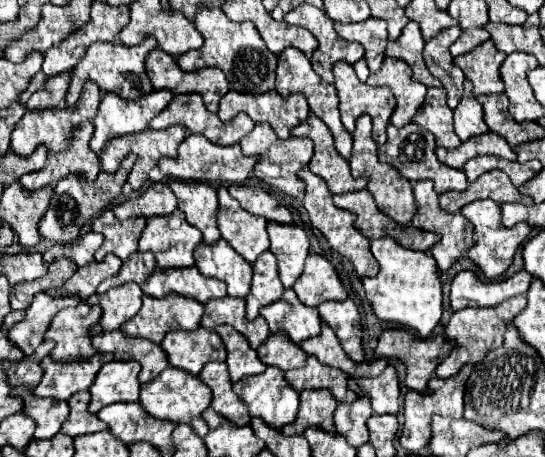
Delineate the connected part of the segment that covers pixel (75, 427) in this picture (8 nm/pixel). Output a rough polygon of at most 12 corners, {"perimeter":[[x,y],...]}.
{"perimeter":[[76,392],[64,434],[82,436],[108,430],[96,414],[88,412],[90,392]]}

